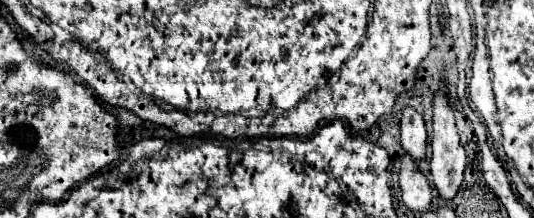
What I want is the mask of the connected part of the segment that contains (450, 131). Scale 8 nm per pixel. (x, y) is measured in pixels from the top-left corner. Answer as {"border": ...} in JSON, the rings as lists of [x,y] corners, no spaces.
{"border":[[[440,88],[440,92],[434,96],[434,132],[432,132],[432,158],[430,158],[430,172],[432,182],[440,194],[442,200],[450,202],[462,184],[462,172],[464,172],[464,148],[460,146],[458,130],[454,126],[454,114],[446,100],[446,88]]]}

